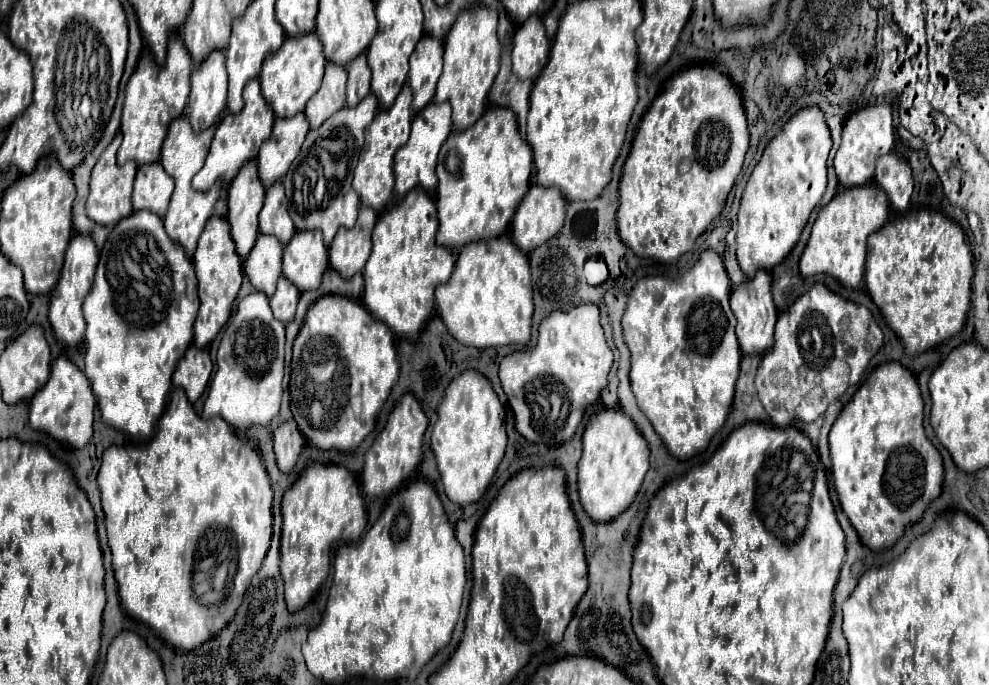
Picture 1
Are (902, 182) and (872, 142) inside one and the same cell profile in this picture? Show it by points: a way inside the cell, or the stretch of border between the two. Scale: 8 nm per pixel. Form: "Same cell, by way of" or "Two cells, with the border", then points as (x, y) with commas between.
Two cells, with the border (874, 183), (873, 176), (875, 175), (877, 160), (879, 160), (880, 157), (883, 157), (884, 155), (887, 155), (888, 153), (894, 151)

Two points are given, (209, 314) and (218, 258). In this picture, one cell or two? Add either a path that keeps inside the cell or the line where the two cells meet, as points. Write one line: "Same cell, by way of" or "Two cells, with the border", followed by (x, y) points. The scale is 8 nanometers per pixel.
Same cell, by way of (205, 270)

